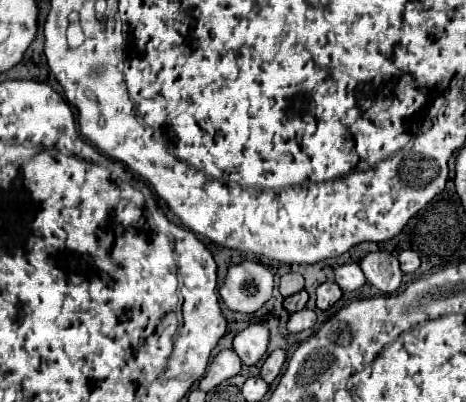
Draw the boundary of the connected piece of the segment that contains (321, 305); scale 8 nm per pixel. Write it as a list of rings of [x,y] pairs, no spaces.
[[[323,283],[317,287],[317,309],[327,311],[335,301],[341,299],[341,289],[337,287],[337,283]]]

